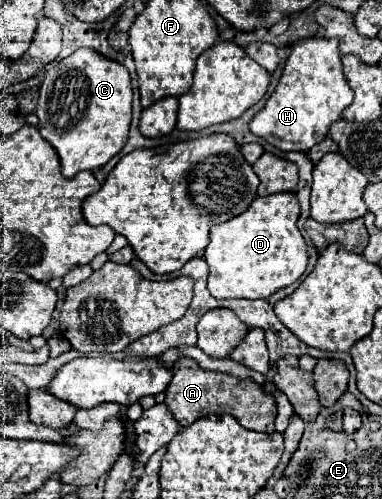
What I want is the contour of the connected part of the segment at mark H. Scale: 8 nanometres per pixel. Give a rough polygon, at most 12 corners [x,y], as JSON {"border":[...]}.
{"border":[[338,40],[294,44],[250,132],[308,152],[354,100]]}

